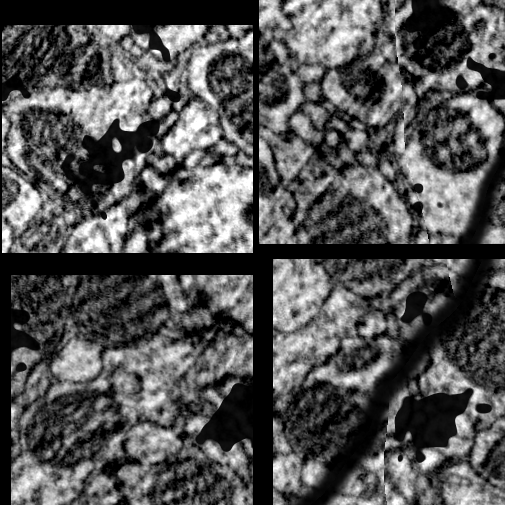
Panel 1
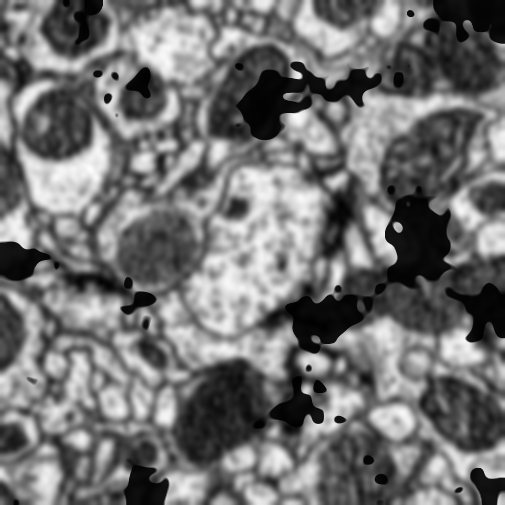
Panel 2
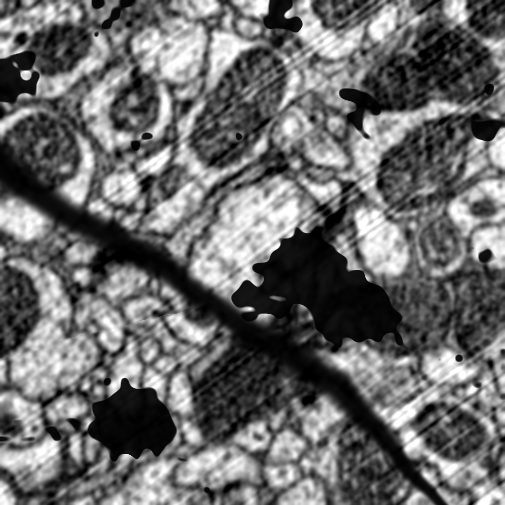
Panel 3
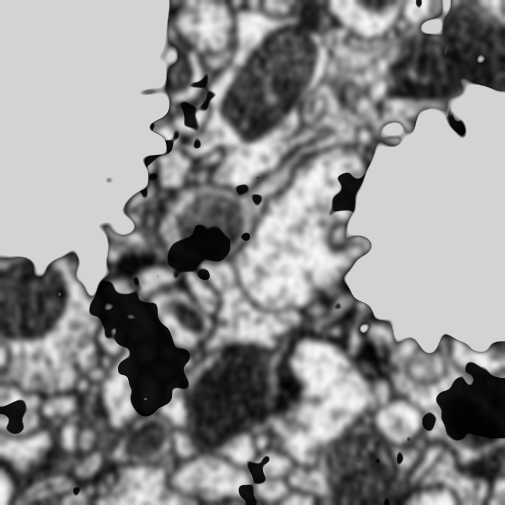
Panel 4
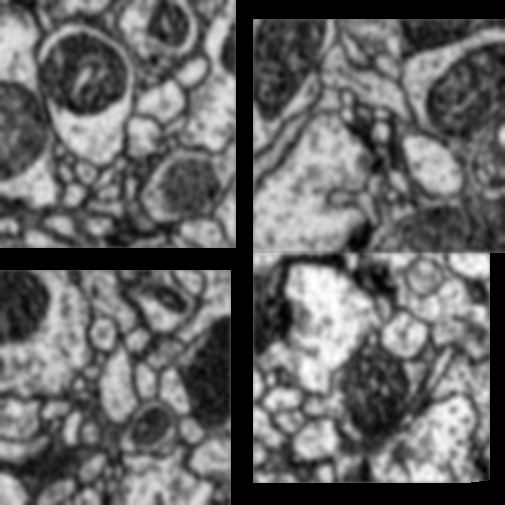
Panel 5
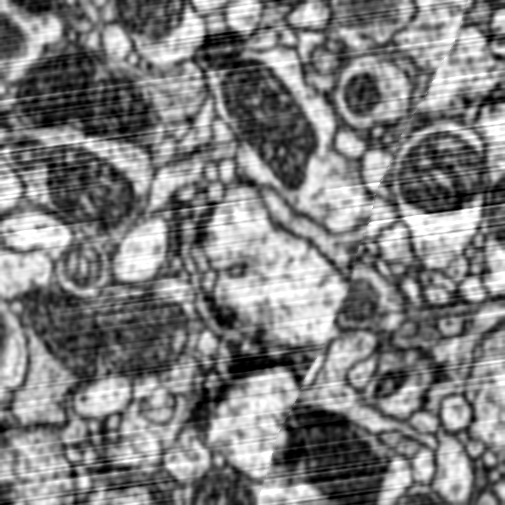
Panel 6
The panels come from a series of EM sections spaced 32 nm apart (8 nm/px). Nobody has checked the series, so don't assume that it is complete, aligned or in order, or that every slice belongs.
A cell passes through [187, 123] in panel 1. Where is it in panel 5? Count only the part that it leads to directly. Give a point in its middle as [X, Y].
[371, 88]

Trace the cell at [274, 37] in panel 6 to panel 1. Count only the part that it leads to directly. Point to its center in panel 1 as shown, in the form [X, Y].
[235, 29]

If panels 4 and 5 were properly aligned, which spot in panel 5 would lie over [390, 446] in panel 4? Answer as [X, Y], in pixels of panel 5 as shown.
[399, 362]

